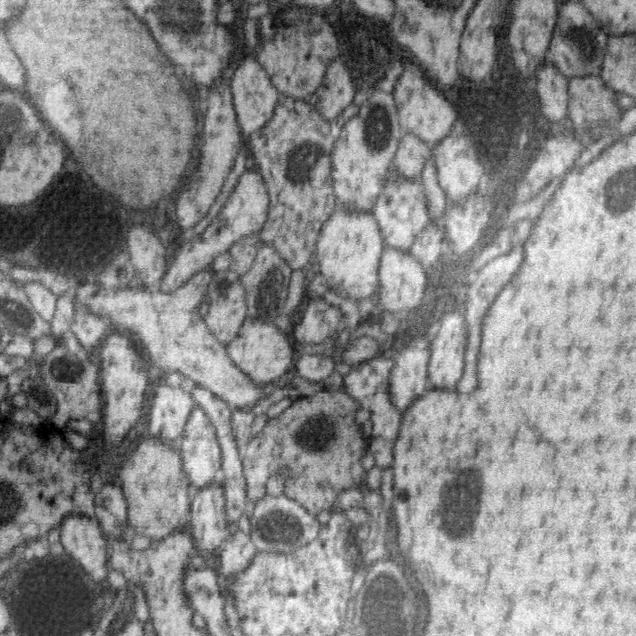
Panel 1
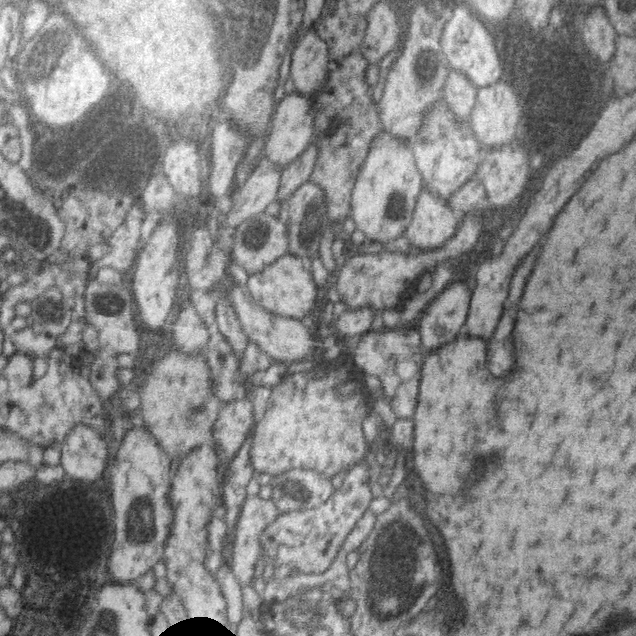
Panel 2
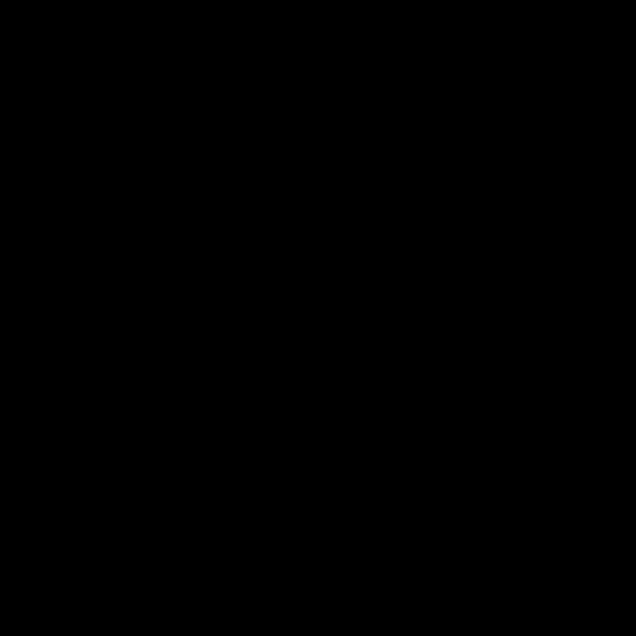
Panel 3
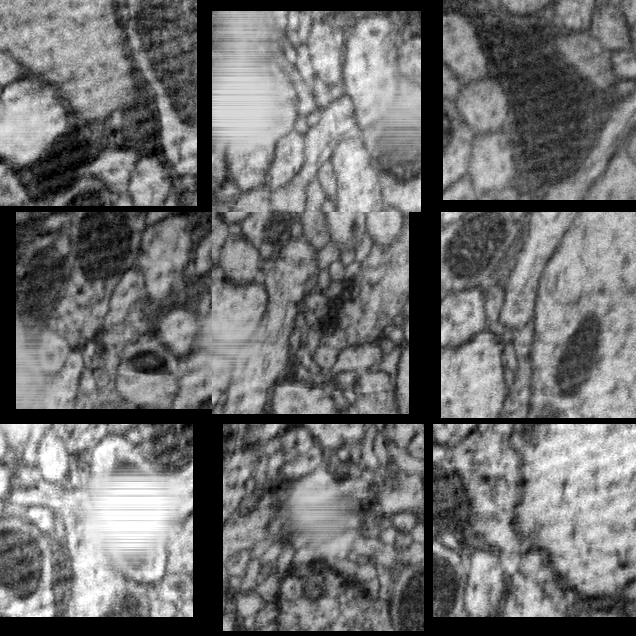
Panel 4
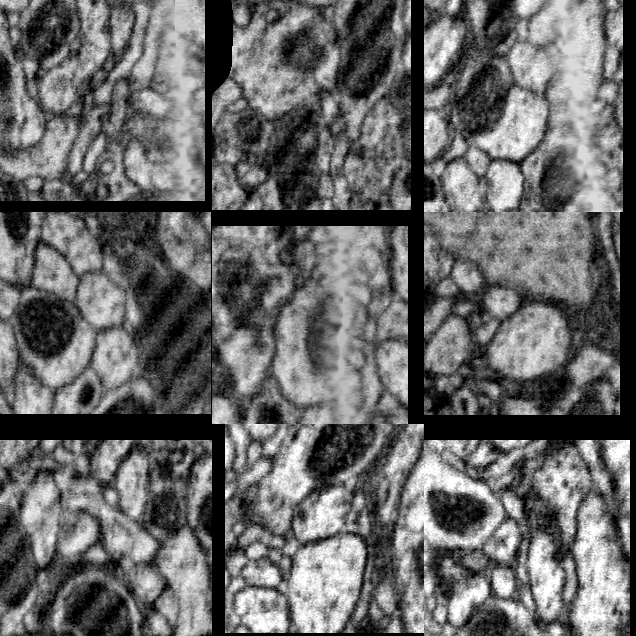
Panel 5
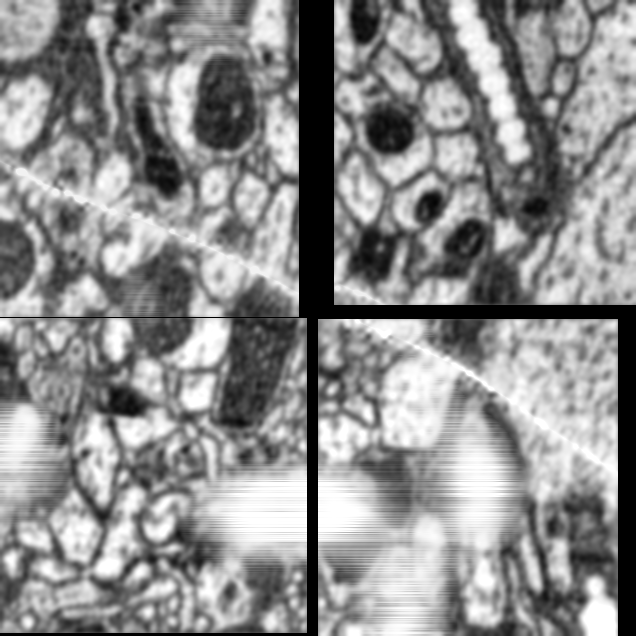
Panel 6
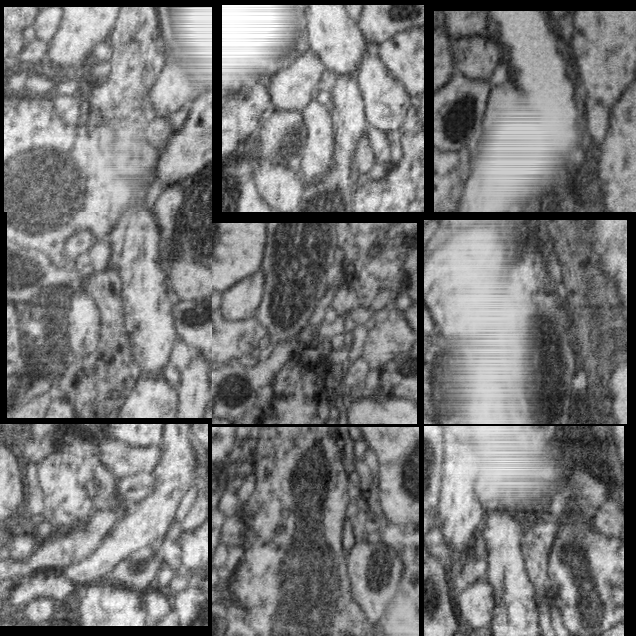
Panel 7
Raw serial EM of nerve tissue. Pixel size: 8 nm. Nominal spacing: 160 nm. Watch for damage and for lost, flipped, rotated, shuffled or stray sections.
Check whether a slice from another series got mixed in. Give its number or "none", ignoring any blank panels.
none

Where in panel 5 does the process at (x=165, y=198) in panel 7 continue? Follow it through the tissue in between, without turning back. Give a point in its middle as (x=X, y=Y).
(x=429, y=133)

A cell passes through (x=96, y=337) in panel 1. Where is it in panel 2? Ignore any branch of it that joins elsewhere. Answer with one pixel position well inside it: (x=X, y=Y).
(x=126, y=243)

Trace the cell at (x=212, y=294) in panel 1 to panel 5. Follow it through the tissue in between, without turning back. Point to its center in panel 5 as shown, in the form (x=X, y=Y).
(x=531, y=68)

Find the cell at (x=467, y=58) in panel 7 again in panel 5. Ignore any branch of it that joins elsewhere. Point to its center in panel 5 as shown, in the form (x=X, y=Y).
(x=115, y=354)

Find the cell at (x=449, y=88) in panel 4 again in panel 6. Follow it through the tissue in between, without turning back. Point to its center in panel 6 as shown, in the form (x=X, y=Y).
(x=400, y=79)

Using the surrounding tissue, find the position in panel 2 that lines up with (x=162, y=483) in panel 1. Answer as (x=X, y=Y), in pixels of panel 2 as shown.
(x=180, y=422)

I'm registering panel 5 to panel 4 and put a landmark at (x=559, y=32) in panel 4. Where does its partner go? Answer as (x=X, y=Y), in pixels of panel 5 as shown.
(x=182, y=244)

